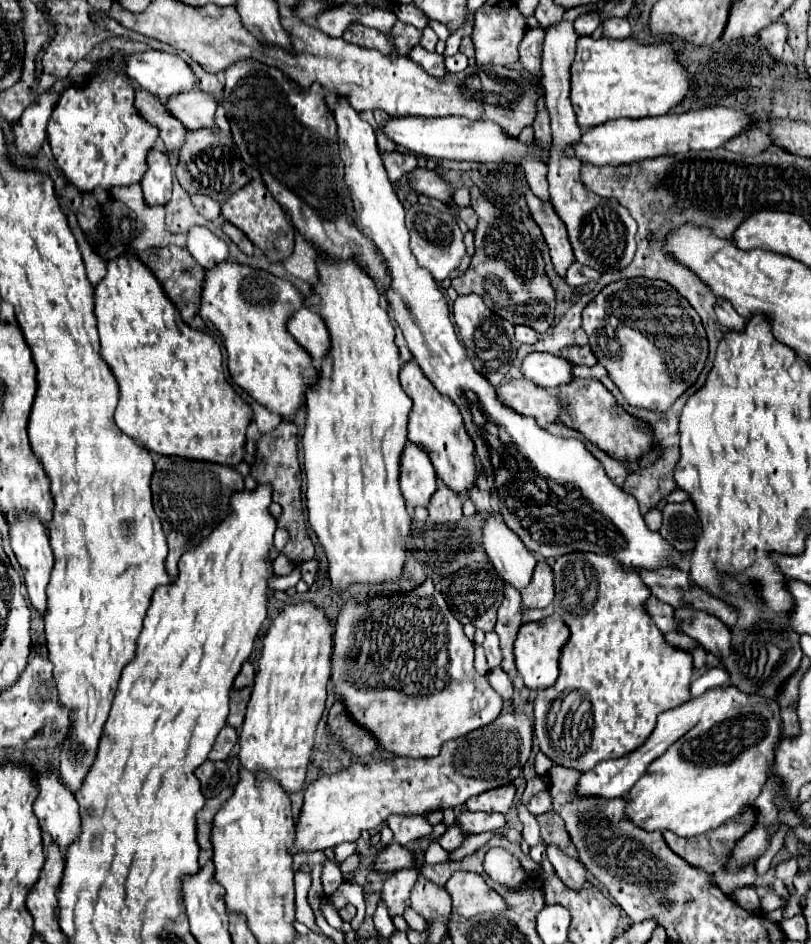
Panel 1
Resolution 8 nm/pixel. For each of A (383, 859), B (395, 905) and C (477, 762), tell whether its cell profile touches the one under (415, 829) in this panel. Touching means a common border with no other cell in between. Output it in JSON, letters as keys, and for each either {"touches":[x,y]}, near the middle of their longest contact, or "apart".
{"A":{"touches":[399,844]},"B":"apart","C":{"touches":[404,814]}}

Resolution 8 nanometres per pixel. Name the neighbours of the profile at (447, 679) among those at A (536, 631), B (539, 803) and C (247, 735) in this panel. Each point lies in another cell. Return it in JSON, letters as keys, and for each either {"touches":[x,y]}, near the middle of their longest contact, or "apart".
{"A":"apart","B":"apart","C":{"touches":[330,655]}}

